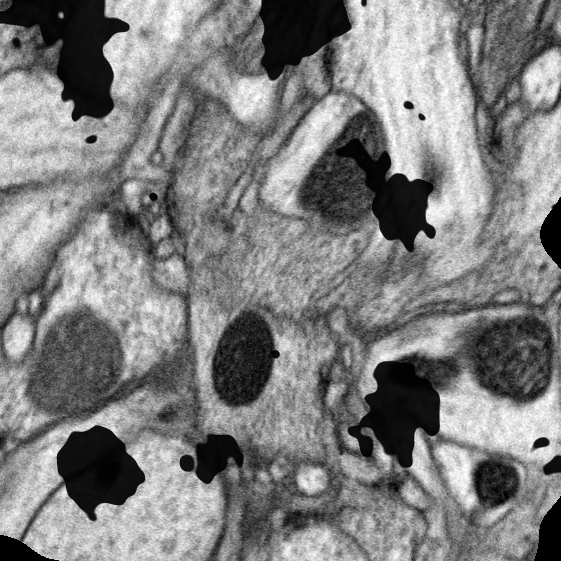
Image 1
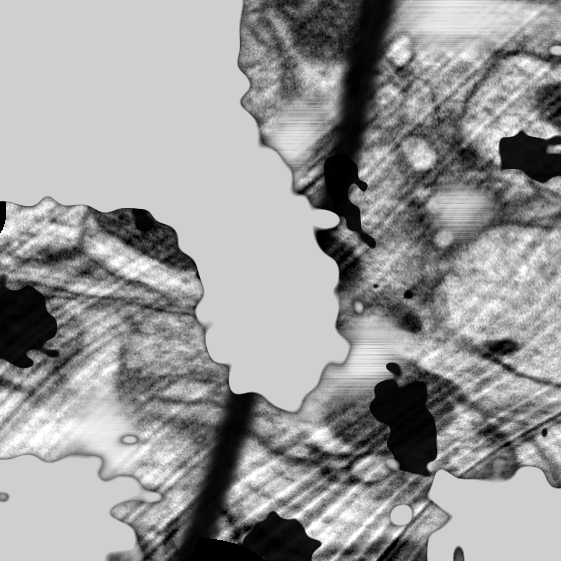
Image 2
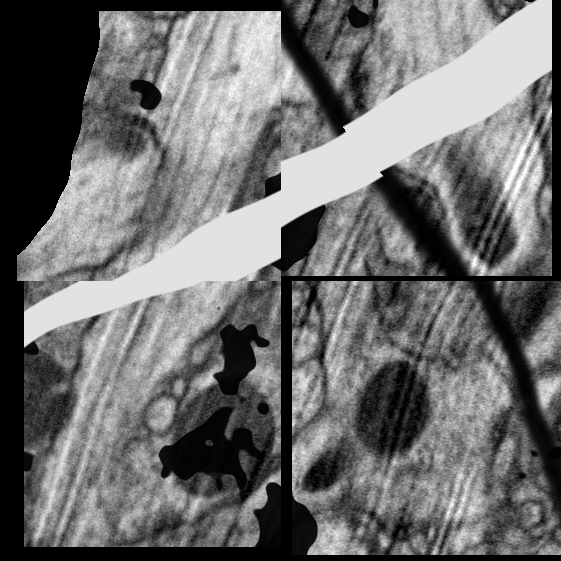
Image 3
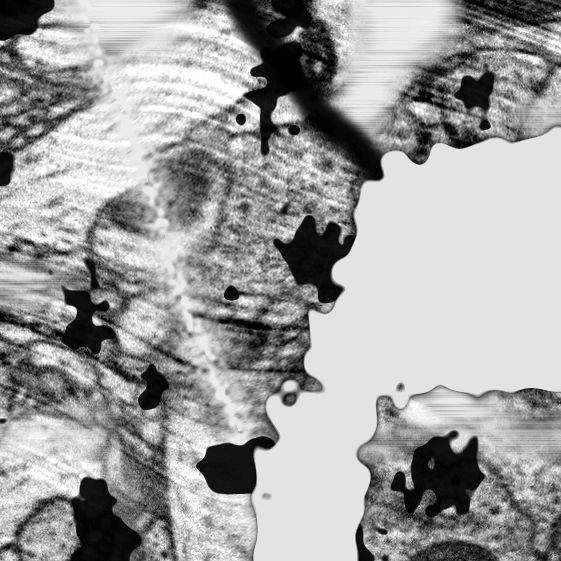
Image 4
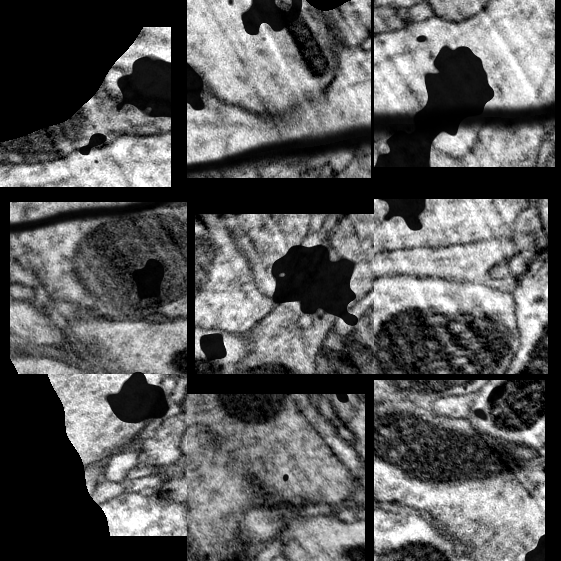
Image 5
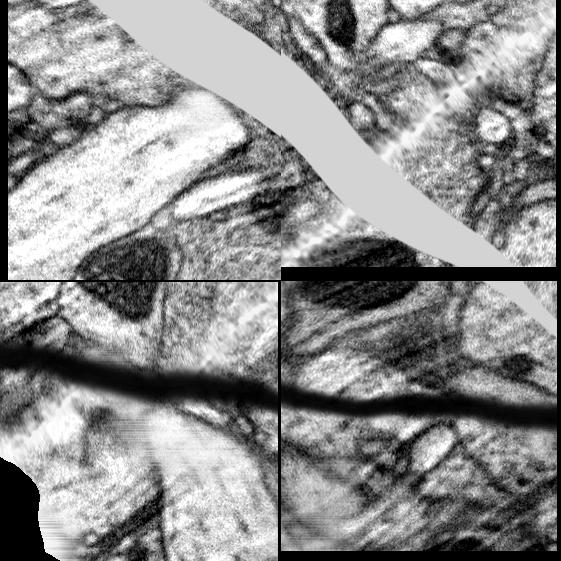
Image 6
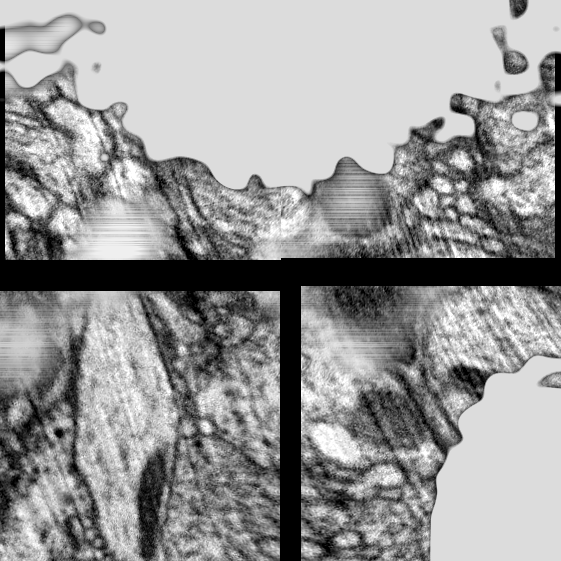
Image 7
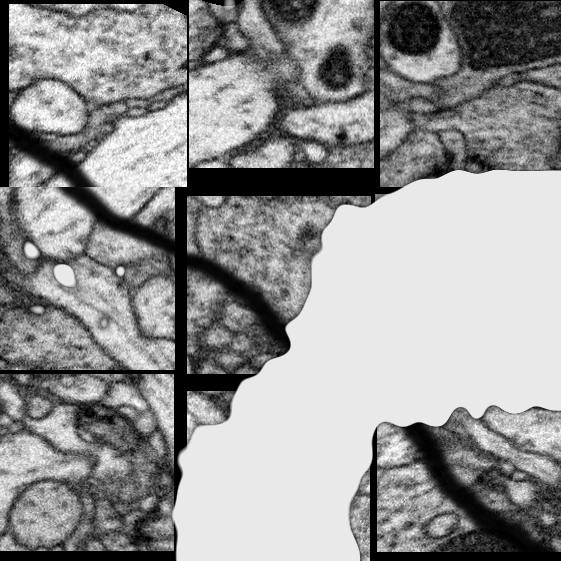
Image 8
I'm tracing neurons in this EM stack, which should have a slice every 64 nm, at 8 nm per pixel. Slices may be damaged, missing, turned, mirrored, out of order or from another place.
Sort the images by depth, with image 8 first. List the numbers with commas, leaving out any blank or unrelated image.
8, 7, 4, 6, 1, 2, 3, 5

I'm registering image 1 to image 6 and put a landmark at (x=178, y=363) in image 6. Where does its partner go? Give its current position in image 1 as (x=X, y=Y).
(x=257, y=224)

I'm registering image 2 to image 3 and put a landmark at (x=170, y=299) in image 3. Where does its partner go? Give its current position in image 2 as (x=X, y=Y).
(x=239, y=483)

